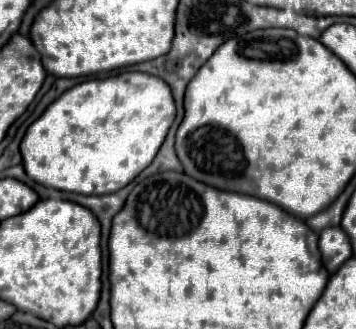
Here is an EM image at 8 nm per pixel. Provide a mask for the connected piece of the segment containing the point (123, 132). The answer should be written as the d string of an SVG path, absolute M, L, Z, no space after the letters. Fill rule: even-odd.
M123 72L103 80L81 82L63 92L43 116L29 126L21 142L25 172L47 188L79 194L113 194L133 182L153 162L175 116L177 108L169 84L153 74Z

